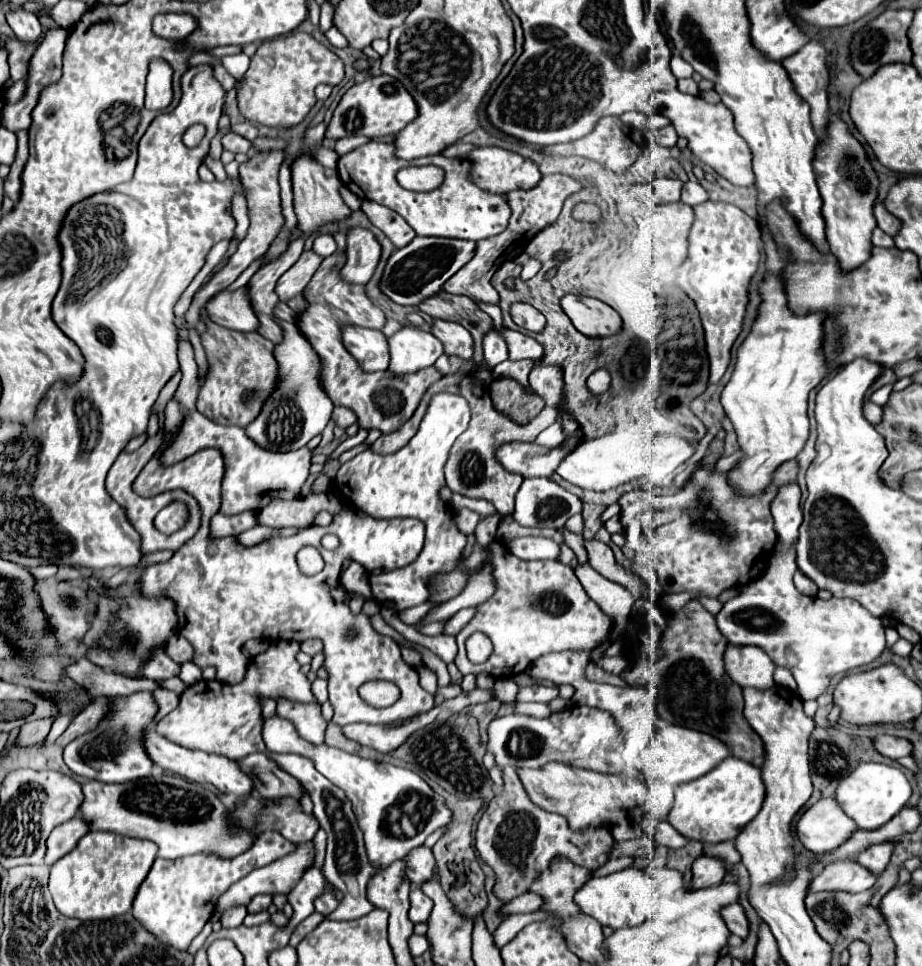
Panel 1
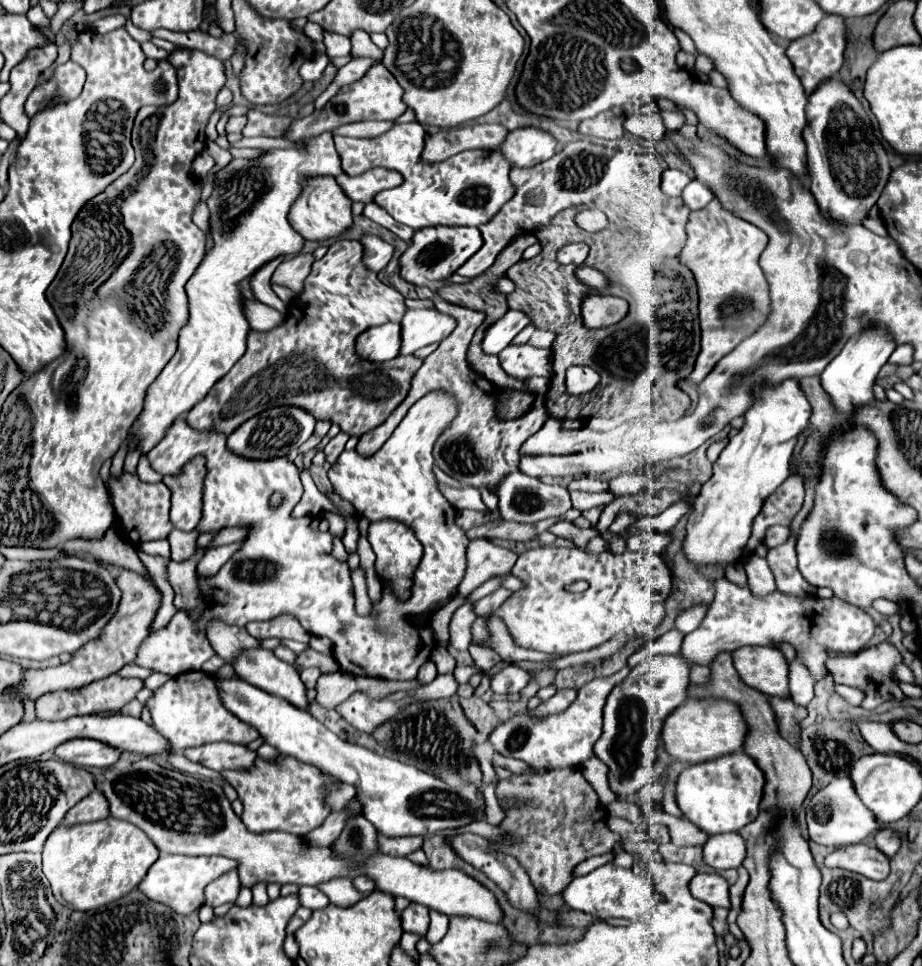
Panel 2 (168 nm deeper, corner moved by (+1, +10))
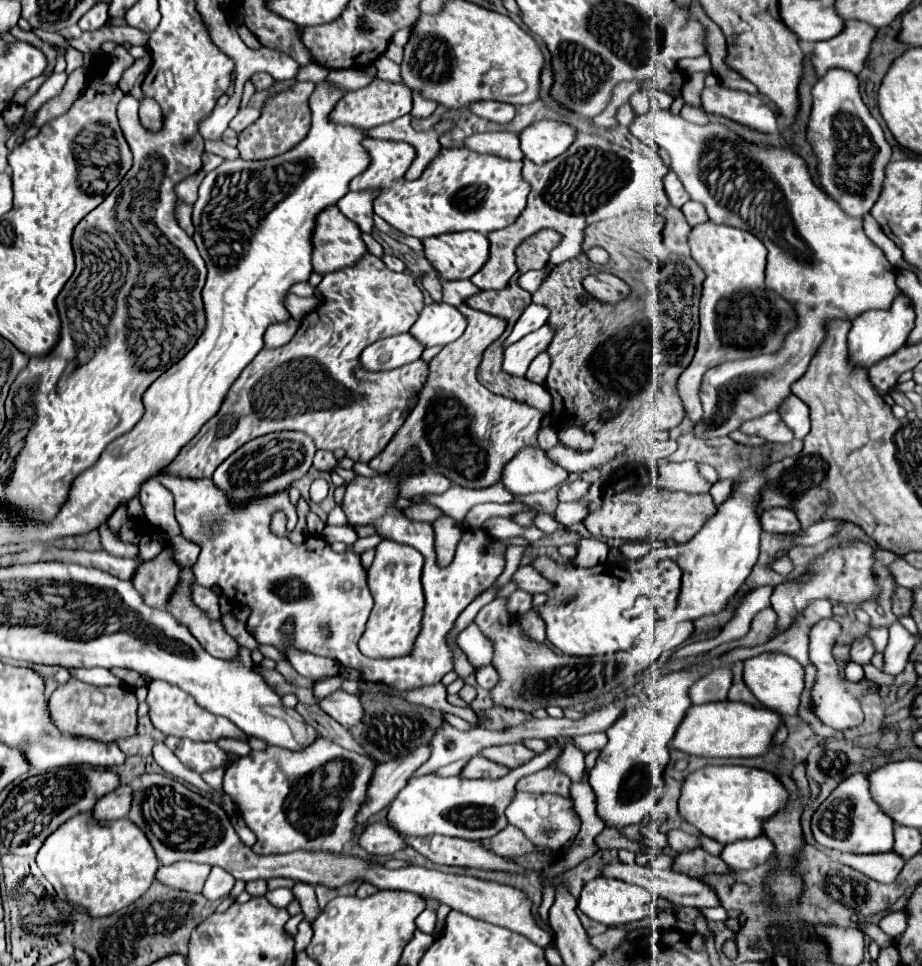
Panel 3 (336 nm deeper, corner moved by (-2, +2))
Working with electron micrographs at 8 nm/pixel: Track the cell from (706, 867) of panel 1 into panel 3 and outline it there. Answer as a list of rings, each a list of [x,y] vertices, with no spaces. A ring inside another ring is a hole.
[[[756,836],[752,840],[738,840],[726,844],[720,852],[720,858],[732,870],[750,870],[764,864],[772,854],[772,842],[766,836]]]

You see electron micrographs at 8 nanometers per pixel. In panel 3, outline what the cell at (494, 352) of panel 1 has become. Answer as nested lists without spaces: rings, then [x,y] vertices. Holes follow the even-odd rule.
[[[530,304],[530,306],[524,310],[524,314],[520,316],[520,320],[516,322],[516,326],[514,326],[512,334],[506,338],[504,346],[508,346],[508,344],[514,344],[516,340],[524,338],[526,334],[534,332],[536,328],[542,328],[542,326],[546,324],[546,320],[548,320],[548,310],[546,310],[544,306]]]

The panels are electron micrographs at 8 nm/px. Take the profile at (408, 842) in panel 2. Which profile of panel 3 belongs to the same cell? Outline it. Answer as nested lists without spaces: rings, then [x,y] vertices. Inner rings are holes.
[[[384,822],[368,824],[364,828],[358,844],[370,856],[388,856],[388,854],[396,854],[396,852],[408,848],[406,840],[400,834],[396,834],[392,828],[388,828],[388,824],[384,824]]]

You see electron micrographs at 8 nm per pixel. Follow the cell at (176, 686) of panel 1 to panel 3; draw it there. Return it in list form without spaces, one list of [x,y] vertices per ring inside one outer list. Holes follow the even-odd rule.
[[[70,678],[64,686],[56,688],[48,700],[48,712],[52,724],[60,728],[62,734],[86,736],[100,742],[114,742],[122,736],[136,734],[136,708],[138,700],[132,688],[128,686],[92,686]]]

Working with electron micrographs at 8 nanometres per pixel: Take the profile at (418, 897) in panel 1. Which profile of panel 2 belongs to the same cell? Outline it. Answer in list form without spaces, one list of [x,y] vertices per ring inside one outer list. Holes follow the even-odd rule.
[[[411,904],[403,914],[403,930],[413,932],[417,936],[425,936],[429,928],[429,910],[423,904]]]

